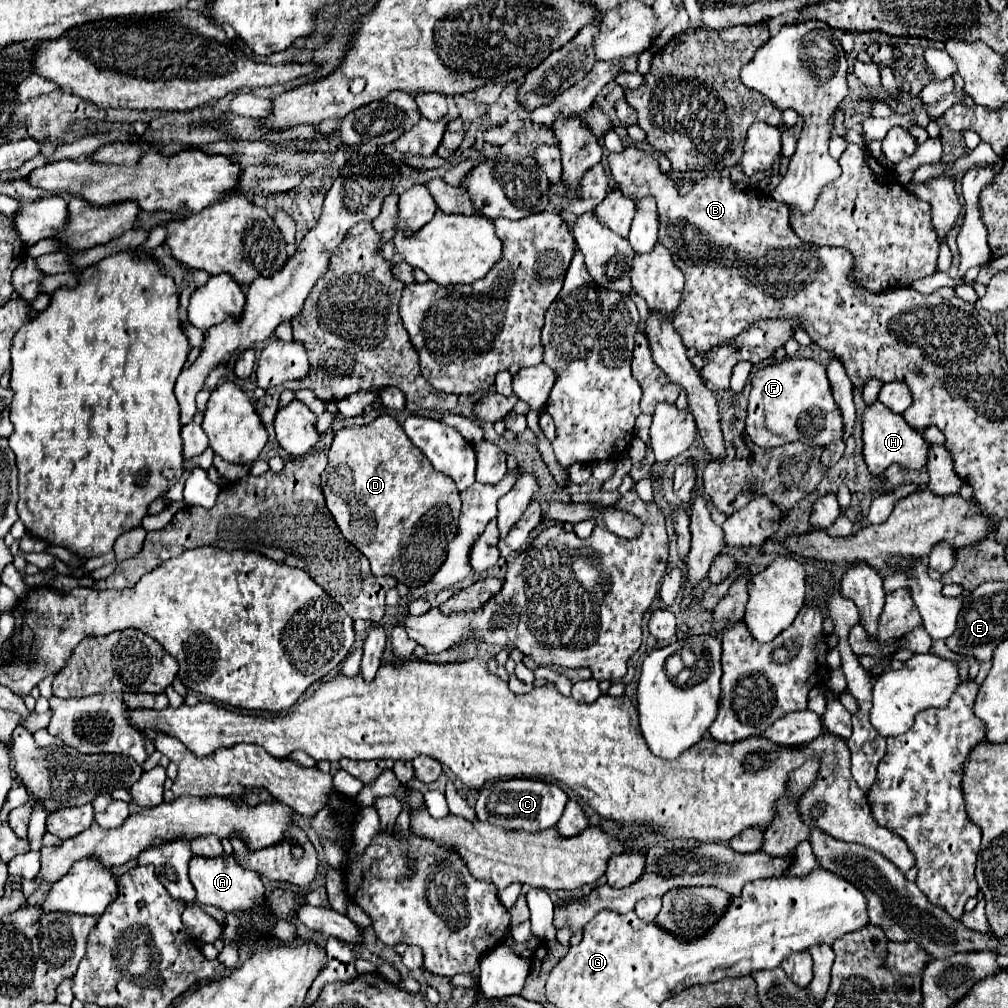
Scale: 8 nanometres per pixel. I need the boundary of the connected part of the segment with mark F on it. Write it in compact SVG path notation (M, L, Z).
M788 358L764 366L752 376L746 432L760 448L774 448L786 442L826 446L844 434L842 414L832 398L826 368L808 358Z

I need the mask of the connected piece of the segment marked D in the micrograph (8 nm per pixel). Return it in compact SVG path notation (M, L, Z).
M382 414L372 424L336 432L328 450L328 466L322 472L322 490L340 532L370 560L374 576L394 576L414 590L426 584L446 560L448 544L454 538L456 520L460 516L462 502L458 488L450 478L428 464L426 456L410 444L402 426L392 416Z

